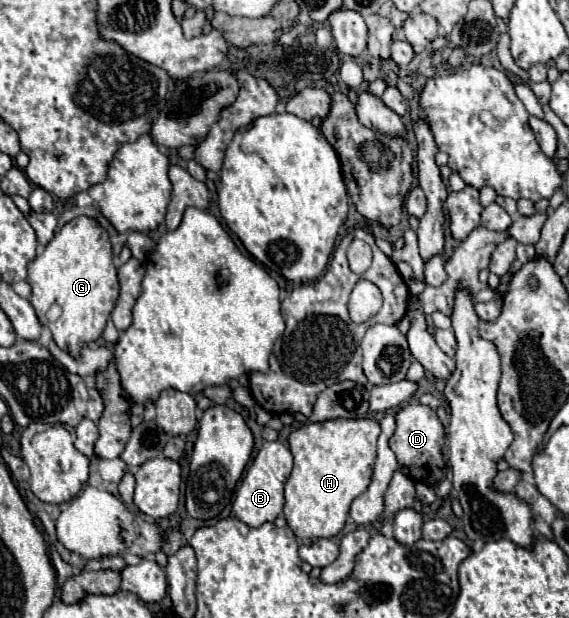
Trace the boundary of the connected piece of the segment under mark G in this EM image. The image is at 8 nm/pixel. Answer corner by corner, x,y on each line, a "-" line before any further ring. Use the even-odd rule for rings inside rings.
72,219
30,263
28,281
32,285
30,303
40,319
44,319
52,303
62,307
62,315
58,321
48,323
48,329
52,331
52,337
60,349
68,351
74,359
80,359
82,347
102,337
106,321
118,299
118,279
108,233
100,229
94,219

